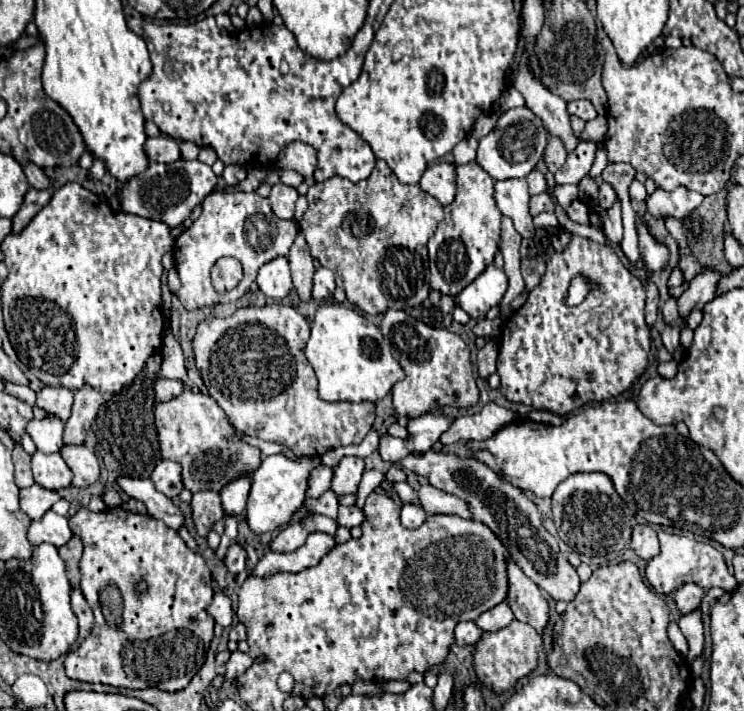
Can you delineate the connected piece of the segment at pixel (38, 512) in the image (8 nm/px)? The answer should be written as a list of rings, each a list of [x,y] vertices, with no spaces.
[[[33,484],[31,488],[21,490],[21,510],[31,518],[41,518],[55,502],[59,502],[61,496],[55,490],[47,490],[39,484]]]

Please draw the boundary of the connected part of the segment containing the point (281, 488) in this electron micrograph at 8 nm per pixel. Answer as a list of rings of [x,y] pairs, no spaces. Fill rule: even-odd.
[[[275,454],[275,456],[263,456],[261,458],[261,466],[253,472],[253,484],[251,484],[251,492],[249,492],[249,498],[247,498],[247,524],[249,524],[249,528],[253,530],[253,532],[257,532],[257,534],[263,534],[263,532],[273,532],[275,528],[279,528],[281,524],[287,524],[289,520],[291,520],[291,516],[295,514],[295,510],[303,504],[303,500],[305,500],[305,494],[307,494],[307,478],[309,478],[309,474],[311,474],[311,470],[315,468],[315,466],[319,466],[321,462],[319,462],[319,458],[315,456],[297,456],[295,460],[293,458],[287,458],[285,454]]]

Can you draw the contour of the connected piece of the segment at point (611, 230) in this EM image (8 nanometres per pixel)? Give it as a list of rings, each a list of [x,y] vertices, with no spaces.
[[[617,198],[613,202],[613,206],[605,212],[605,220],[603,220],[603,232],[613,240],[613,242],[621,242],[623,238],[623,224],[621,224],[621,200]]]

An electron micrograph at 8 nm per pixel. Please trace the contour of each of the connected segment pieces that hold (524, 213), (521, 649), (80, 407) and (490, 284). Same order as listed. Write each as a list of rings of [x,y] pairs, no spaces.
[[[525,178],[495,182],[497,208],[501,210],[501,214],[505,214],[505,216],[509,216],[513,220],[515,230],[523,238],[533,238],[535,236],[533,218],[529,214],[529,198],[531,196],[527,192]]]
[[[513,620],[499,632],[483,634],[475,652],[475,672],[479,680],[489,684],[493,690],[509,690],[515,686],[519,678],[527,676],[531,670],[537,668],[539,648],[541,648],[541,636],[535,632],[535,628],[519,620]]]
[[[83,386],[75,392],[75,402],[73,402],[73,414],[65,424],[65,434],[63,442],[65,444],[83,444],[85,432],[91,428],[91,424],[97,418],[97,412],[105,404],[105,396],[99,394],[91,386]]]
[[[491,264],[455,300],[471,318],[481,320],[493,306],[501,304],[507,286],[509,286],[507,274],[495,264]]]

